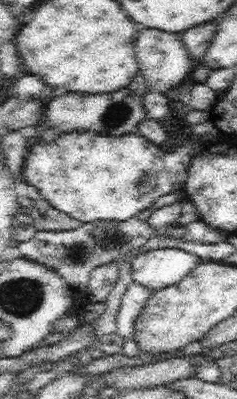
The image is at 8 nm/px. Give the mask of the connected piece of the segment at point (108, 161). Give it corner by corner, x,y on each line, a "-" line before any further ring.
87,130
63,132
53,146
47,150
37,150
27,158
23,174
31,186
37,186
39,192
55,204
59,210
65,210
81,223
97,219
125,220
150,206
151,202
169,192
181,190
187,176
191,156
199,150
199,144
192,148
165,152
160,145
147,137
137,134
103,134

